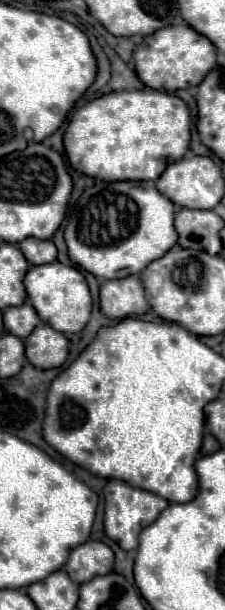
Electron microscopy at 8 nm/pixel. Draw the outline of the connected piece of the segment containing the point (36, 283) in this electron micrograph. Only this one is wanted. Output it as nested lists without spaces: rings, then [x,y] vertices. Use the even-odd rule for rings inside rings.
[[[57,260],[51,264],[31,266],[31,270],[25,276],[25,288],[29,302],[39,312],[39,318],[45,324],[51,324],[51,328],[59,332],[81,332],[89,322],[91,294],[85,276],[77,268],[65,266]]]

